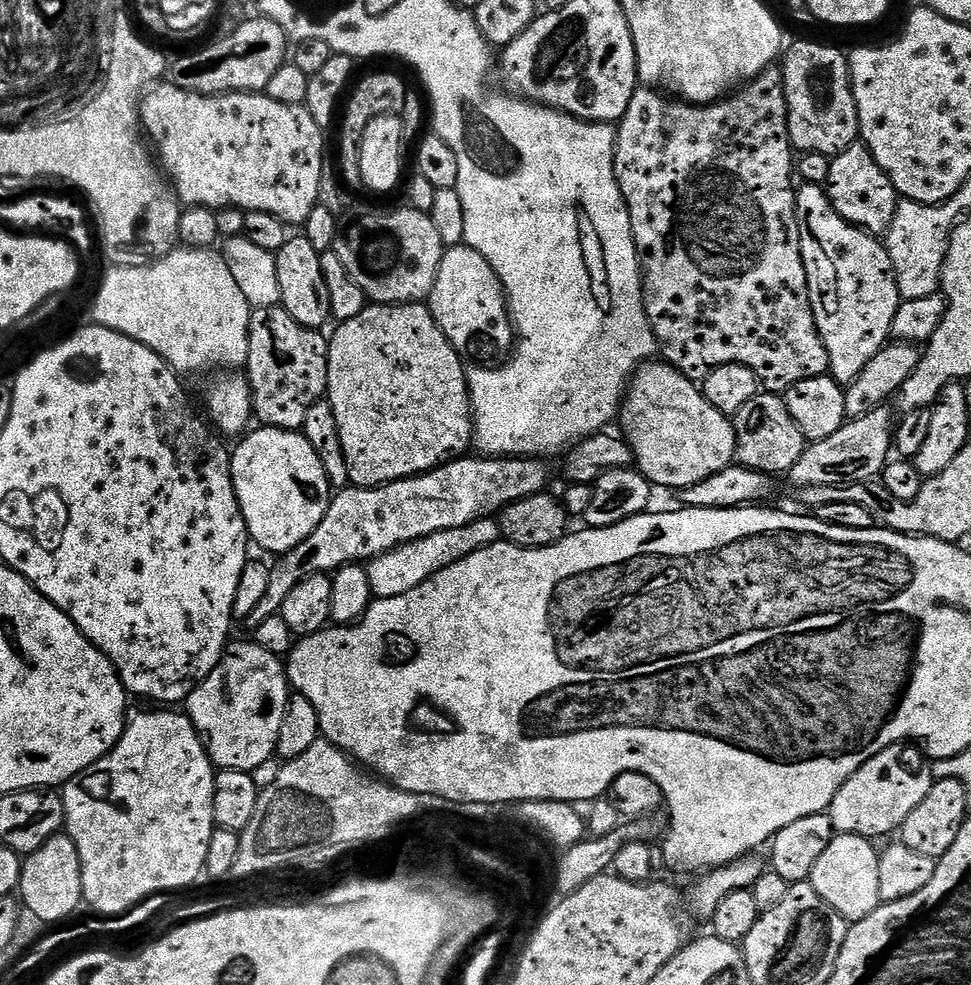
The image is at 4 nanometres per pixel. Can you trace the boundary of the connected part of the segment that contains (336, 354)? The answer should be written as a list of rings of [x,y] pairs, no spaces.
[[[427,303],[419,304],[372,304],[364,308],[358,318],[337,323],[335,325],[336,333],[331,333],[328,341],[328,390],[326,398],[330,406],[334,406],[334,419],[338,422],[338,438],[342,438],[342,454],[346,454],[346,470],[348,471],[349,485],[357,488],[377,488],[379,484],[389,484],[395,480],[404,480],[408,476],[421,476],[424,472],[431,472],[433,468],[438,468],[442,464],[447,464],[450,460],[459,460],[465,455],[474,444],[474,429],[472,426],[472,399],[470,398],[470,389],[468,389],[468,373],[466,371],[465,361],[462,359],[456,347],[446,338],[446,334],[438,326],[438,322],[432,317],[432,312],[428,309]]]

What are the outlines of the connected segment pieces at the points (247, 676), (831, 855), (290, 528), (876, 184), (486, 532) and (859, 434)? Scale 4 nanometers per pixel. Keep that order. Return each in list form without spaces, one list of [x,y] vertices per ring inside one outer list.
[[[255,642],[229,643],[214,671],[188,695],[186,714],[200,731],[217,769],[250,772],[276,756],[278,730],[290,699],[290,681],[283,659]]]
[[[833,835],[830,846],[822,853],[822,858],[814,862],[810,883],[839,916],[849,922],[866,918],[880,907],[878,894],[878,862],[880,852],[867,836]]]
[[[263,426],[257,429],[257,432],[249,431],[239,441],[241,444],[231,449],[232,481],[255,547],[257,544],[268,552],[283,554],[314,534],[330,506],[334,489],[303,431]]]
[[[863,142],[850,145],[844,152],[831,157],[826,191],[834,210],[854,226],[858,226],[871,236],[880,238],[887,233],[888,227],[896,217],[898,193],[888,175],[874,162],[870,150]]]
[[[495,519],[475,520],[466,526],[454,526],[454,530],[438,530],[434,534],[426,534],[426,538],[418,538],[414,542],[406,542],[394,550],[367,561],[370,590],[377,600],[382,598],[398,598],[398,594],[410,594],[414,586],[422,586],[426,578],[438,574],[438,570],[446,570],[446,566],[454,566],[454,562],[462,562],[470,554],[488,548],[501,539],[500,525]]]
[[[881,406],[865,416],[849,419],[840,427],[838,434],[830,434],[830,438],[809,443],[802,458],[794,462],[790,479],[800,484],[801,489],[814,486],[838,488],[846,484],[875,481],[890,463],[890,457],[894,452],[894,416],[892,420],[890,409],[891,407]]]

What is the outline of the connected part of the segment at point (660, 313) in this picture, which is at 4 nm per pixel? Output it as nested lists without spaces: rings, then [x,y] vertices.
[[[780,66],[767,68],[765,72],[749,80],[748,83],[743,85],[735,94],[729,95],[727,98],[718,100],[716,103],[707,106],[690,104],[687,100],[673,98],[671,95],[665,94],[655,88],[647,86],[637,87],[636,92],[630,98],[630,106],[626,106],[626,114],[618,121],[618,127],[616,128],[616,145],[614,146],[614,174],[616,175],[618,186],[622,190],[622,198],[628,207],[632,237],[636,243],[636,253],[640,255],[640,271],[644,277],[644,309],[648,315],[650,326],[656,335],[659,355],[663,357],[667,363],[671,364],[673,368],[677,368],[687,380],[702,382],[718,366],[741,364],[750,370],[754,370],[754,374],[759,378],[761,385],[763,385],[767,391],[773,394],[783,394],[788,391],[790,386],[794,386],[806,378],[822,376],[828,372],[826,346],[822,342],[822,338],[816,329],[814,314],[810,306],[808,283],[806,282],[806,266],[802,262],[800,235],[798,234],[798,222],[796,221],[796,188],[794,187],[794,183],[792,184],[792,176],[794,180],[794,158],[792,160],[792,156],[794,157],[794,149],[792,147],[792,141],[788,138],[788,107],[786,106],[786,90],[784,89],[784,69]]]

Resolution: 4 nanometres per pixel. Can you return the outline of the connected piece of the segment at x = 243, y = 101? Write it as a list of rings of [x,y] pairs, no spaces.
[[[160,82],[141,99],[140,123],[154,148],[156,143],[159,163],[181,205],[243,208],[274,214],[289,226],[303,226],[321,203],[325,133],[304,104],[274,102],[258,92],[203,96]]]

